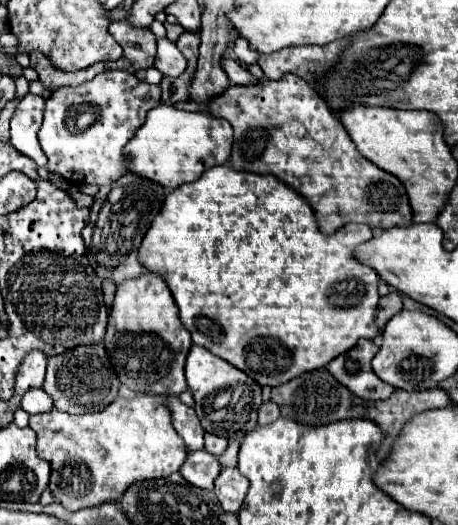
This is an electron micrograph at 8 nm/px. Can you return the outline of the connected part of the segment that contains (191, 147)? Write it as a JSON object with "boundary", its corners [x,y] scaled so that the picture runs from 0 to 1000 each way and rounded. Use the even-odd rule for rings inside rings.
{"boundary":[[[347,200],[321,215],[317,238],[277,272],[273,303],[286,310],[282,330],[308,333],[347,349],[360,360],[382,360],[400,349],[421,349],[469,314],[491,314],[504,295],[509,246],[496,230],[456,215],[413,215],[382,204]]]}

